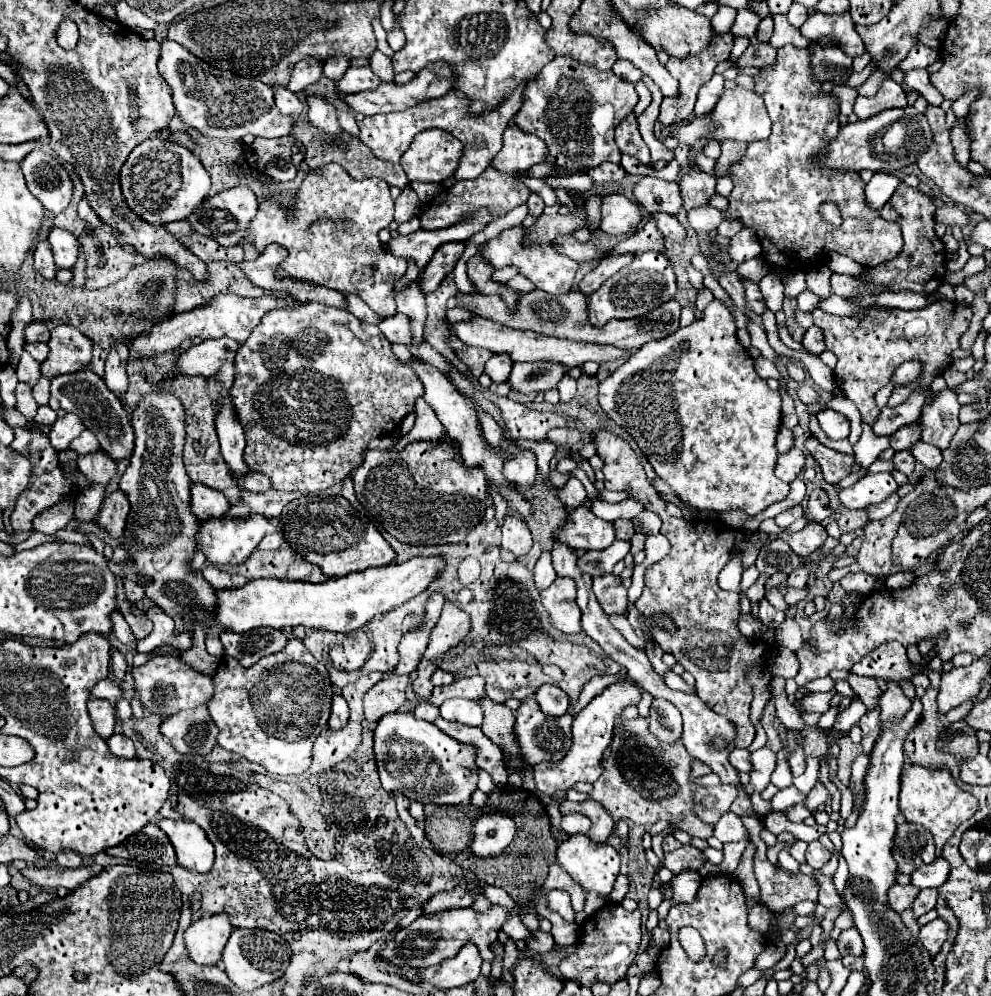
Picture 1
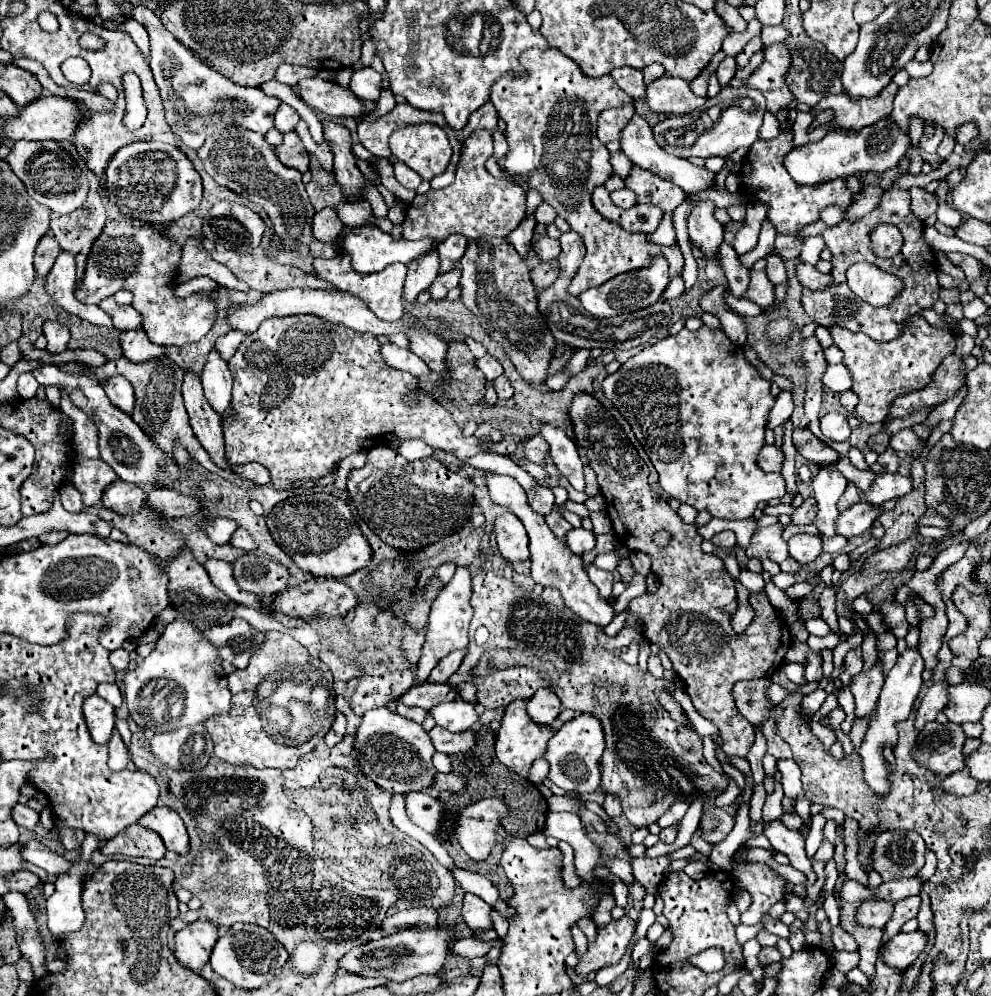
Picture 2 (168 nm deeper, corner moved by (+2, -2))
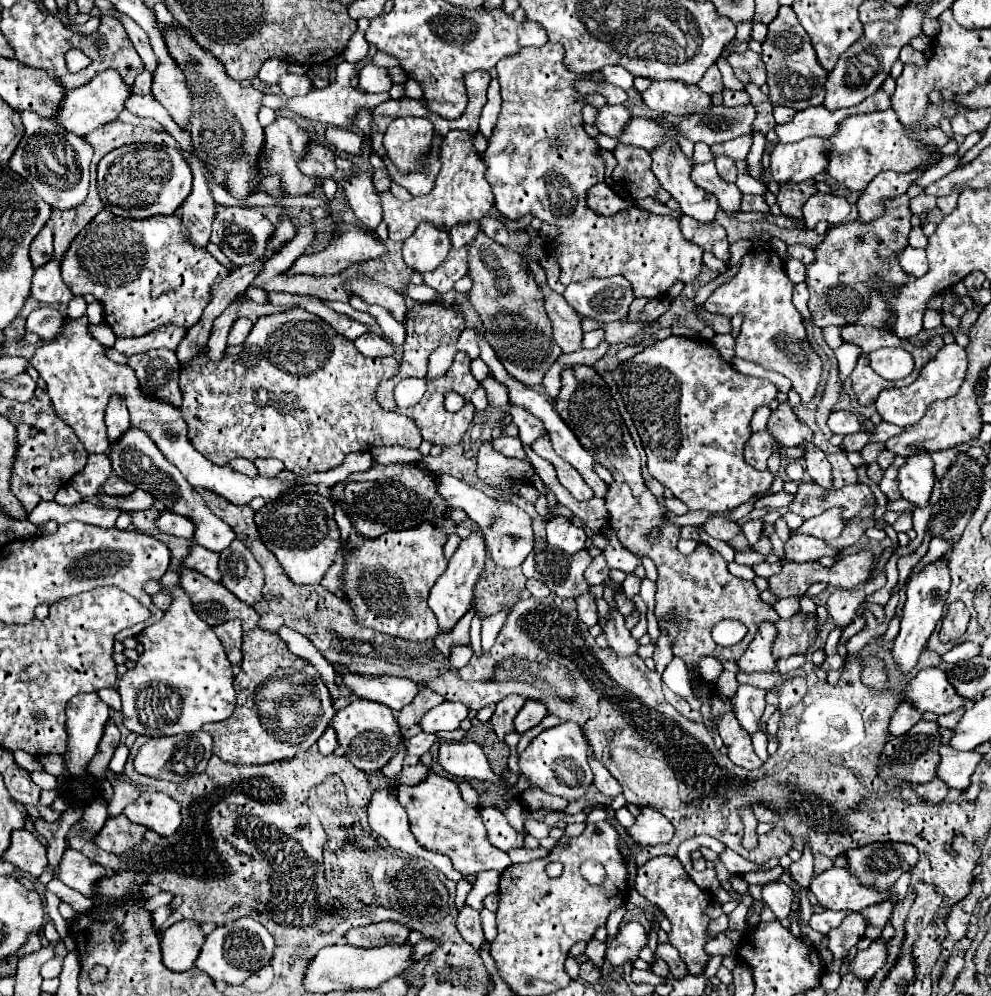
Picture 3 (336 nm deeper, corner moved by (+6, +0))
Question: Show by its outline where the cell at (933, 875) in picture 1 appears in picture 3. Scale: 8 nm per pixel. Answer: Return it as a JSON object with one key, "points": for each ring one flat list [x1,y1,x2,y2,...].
{"points":[[828,868,818,874,810,890,816,894,820,906,828,910,862,910,876,902,898,902,892,890,876,890,874,886,864,886,852,872,844,868]]}

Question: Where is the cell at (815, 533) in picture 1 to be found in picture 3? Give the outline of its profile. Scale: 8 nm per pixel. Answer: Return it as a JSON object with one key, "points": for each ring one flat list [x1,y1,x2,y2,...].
{"points":[[792,534,786,542,786,560,790,562,814,562,822,556,830,556,830,548,812,536]]}

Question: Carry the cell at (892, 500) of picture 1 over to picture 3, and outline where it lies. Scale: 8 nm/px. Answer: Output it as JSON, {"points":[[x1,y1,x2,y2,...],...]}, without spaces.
{"points":[[828,510,816,518,806,520,794,534,808,534,824,542,830,542,842,534,844,526,846,526,846,518,840,518,840,510]]}

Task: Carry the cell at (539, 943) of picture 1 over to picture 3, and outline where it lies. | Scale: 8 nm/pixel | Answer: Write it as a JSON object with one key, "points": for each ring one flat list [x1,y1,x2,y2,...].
{"points":[[422,939,414,946,414,958,422,960,424,956,430,954,438,946,439,942,436,940]]}

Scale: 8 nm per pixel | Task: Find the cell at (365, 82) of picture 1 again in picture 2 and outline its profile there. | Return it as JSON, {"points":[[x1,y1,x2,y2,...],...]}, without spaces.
{"points":[[362,68,362,70,352,74,350,90,358,98,378,100,380,98,380,90,382,90,382,74,378,74,374,68]]}

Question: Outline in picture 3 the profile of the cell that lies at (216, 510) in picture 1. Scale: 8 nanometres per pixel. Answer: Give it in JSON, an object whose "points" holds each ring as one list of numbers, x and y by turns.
{"points":[[136,490,132,492,130,496,100,496,102,504,108,506,108,508,118,508,118,510,124,510,124,512,140,512,140,510,148,510,156,498,144,490]]}

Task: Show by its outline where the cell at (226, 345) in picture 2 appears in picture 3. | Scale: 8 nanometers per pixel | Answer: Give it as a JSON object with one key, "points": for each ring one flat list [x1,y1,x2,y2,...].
{"points":[[238,318,234,324,232,324,232,330,228,334,228,346,234,346,234,344,242,344,248,336,252,328,252,322,248,318]]}

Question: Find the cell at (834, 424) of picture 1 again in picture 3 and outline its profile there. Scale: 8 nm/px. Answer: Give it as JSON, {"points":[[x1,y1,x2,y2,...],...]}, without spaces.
{"points":[[832,412,828,418,828,428,832,430,832,434,840,434,840,436,848,436,860,430,860,422,858,416,852,412]]}

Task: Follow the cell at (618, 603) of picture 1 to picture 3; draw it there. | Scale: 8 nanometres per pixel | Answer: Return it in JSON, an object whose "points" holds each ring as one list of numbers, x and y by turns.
{"points":[[598,556,598,558,594,558,594,560,590,562,590,566,586,568,586,582,588,582,590,586,604,584,604,580,608,578,608,574,610,574,610,568,608,568,604,556]]}

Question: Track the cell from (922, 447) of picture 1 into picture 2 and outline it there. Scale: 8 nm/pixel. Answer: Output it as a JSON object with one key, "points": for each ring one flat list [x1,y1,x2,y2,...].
{"points":[[904,428,900,432,896,432,892,438,890,438,890,446,894,450,904,450,904,452,922,452,922,448,926,446,926,442,922,442,910,428]]}

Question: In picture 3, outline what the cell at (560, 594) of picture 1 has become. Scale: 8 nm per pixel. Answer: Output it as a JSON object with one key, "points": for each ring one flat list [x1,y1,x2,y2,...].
{"points":[[528,580,528,582,526,582,526,588,528,588,528,590,532,592,532,596,536,598,542,598,550,594,548,586,546,586,546,584,542,584,540,580]]}

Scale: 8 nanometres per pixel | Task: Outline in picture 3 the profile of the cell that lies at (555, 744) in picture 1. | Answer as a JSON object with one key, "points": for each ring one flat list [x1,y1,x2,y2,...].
{"points":[[512,694,508,698,504,698,502,702,496,704,496,710,494,710,494,716,490,718,492,722,492,728,496,732,496,736,504,742,504,736,514,732,514,718,516,714,520,712,520,708,524,706,526,698,524,696,518,696,518,694]]}

